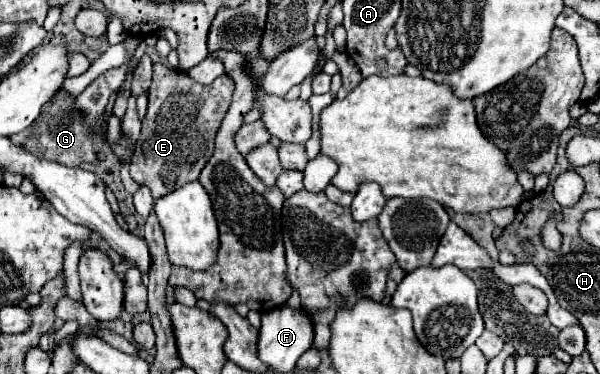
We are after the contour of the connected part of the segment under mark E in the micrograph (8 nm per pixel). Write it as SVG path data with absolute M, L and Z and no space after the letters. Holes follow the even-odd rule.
M154 63L148 113L142 119L142 133L130 161L132 179L138 185L146 185L154 201L200 177L200 171L214 153L214 137L230 107L232 91L234 81L228 75L220 75L214 83L202 85L192 81L186 71ZM160 123L170 125L164 127Z

